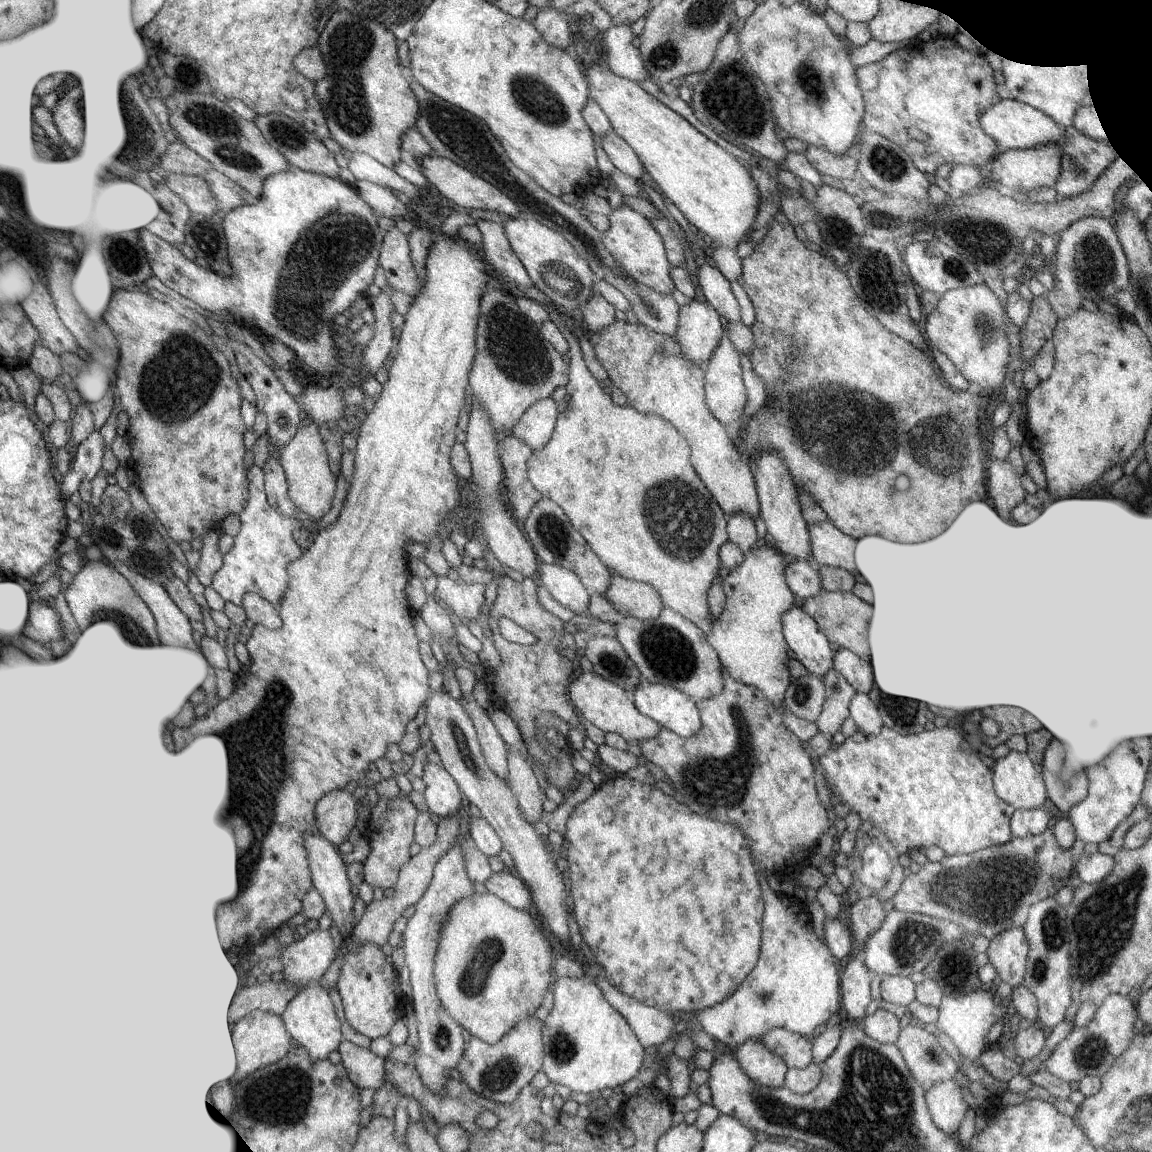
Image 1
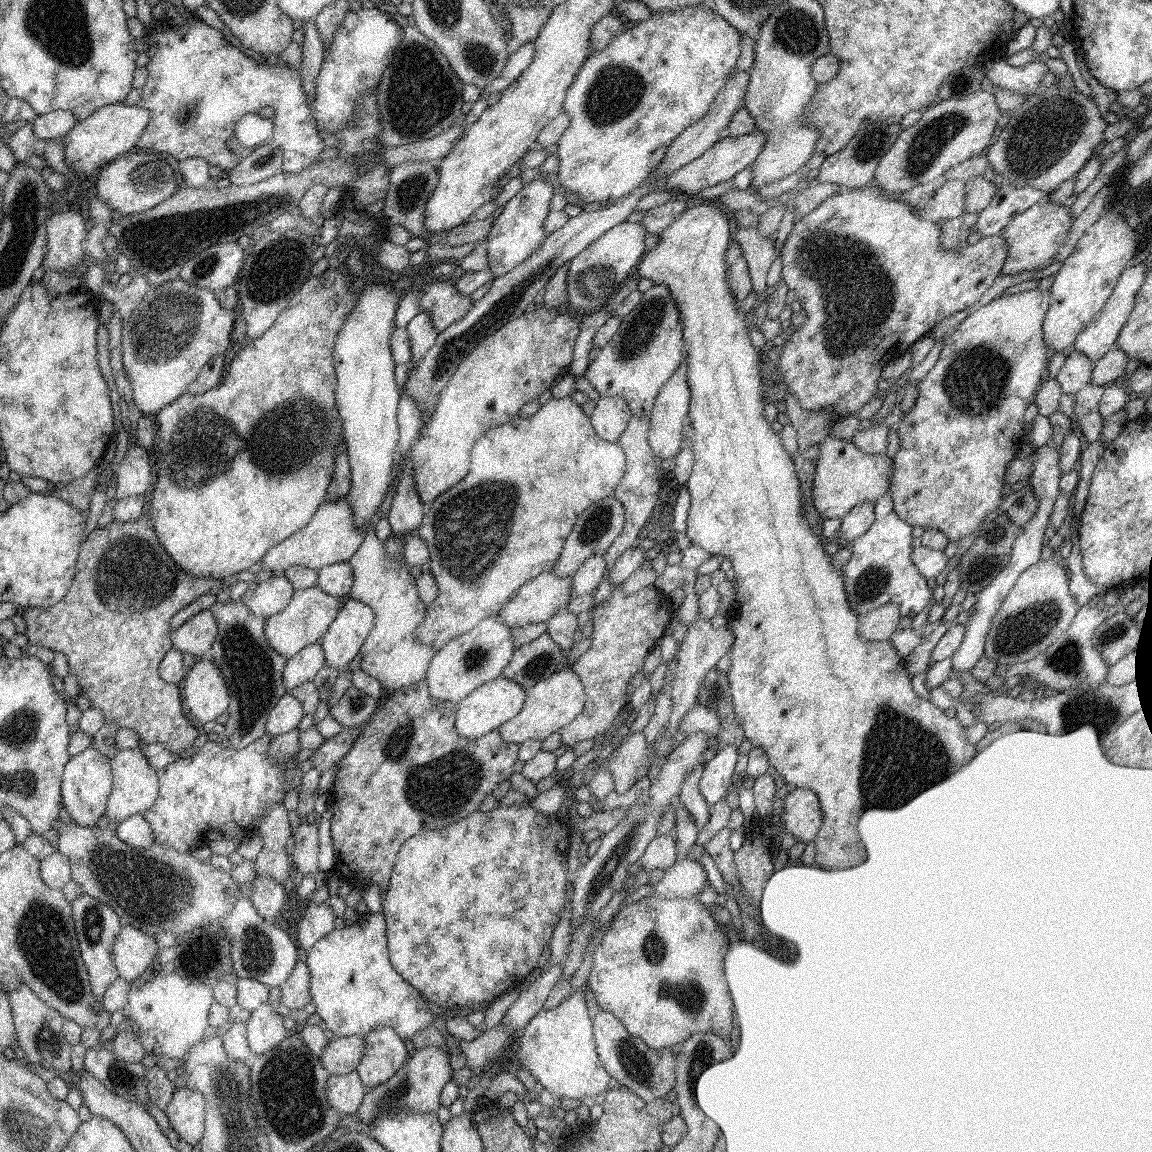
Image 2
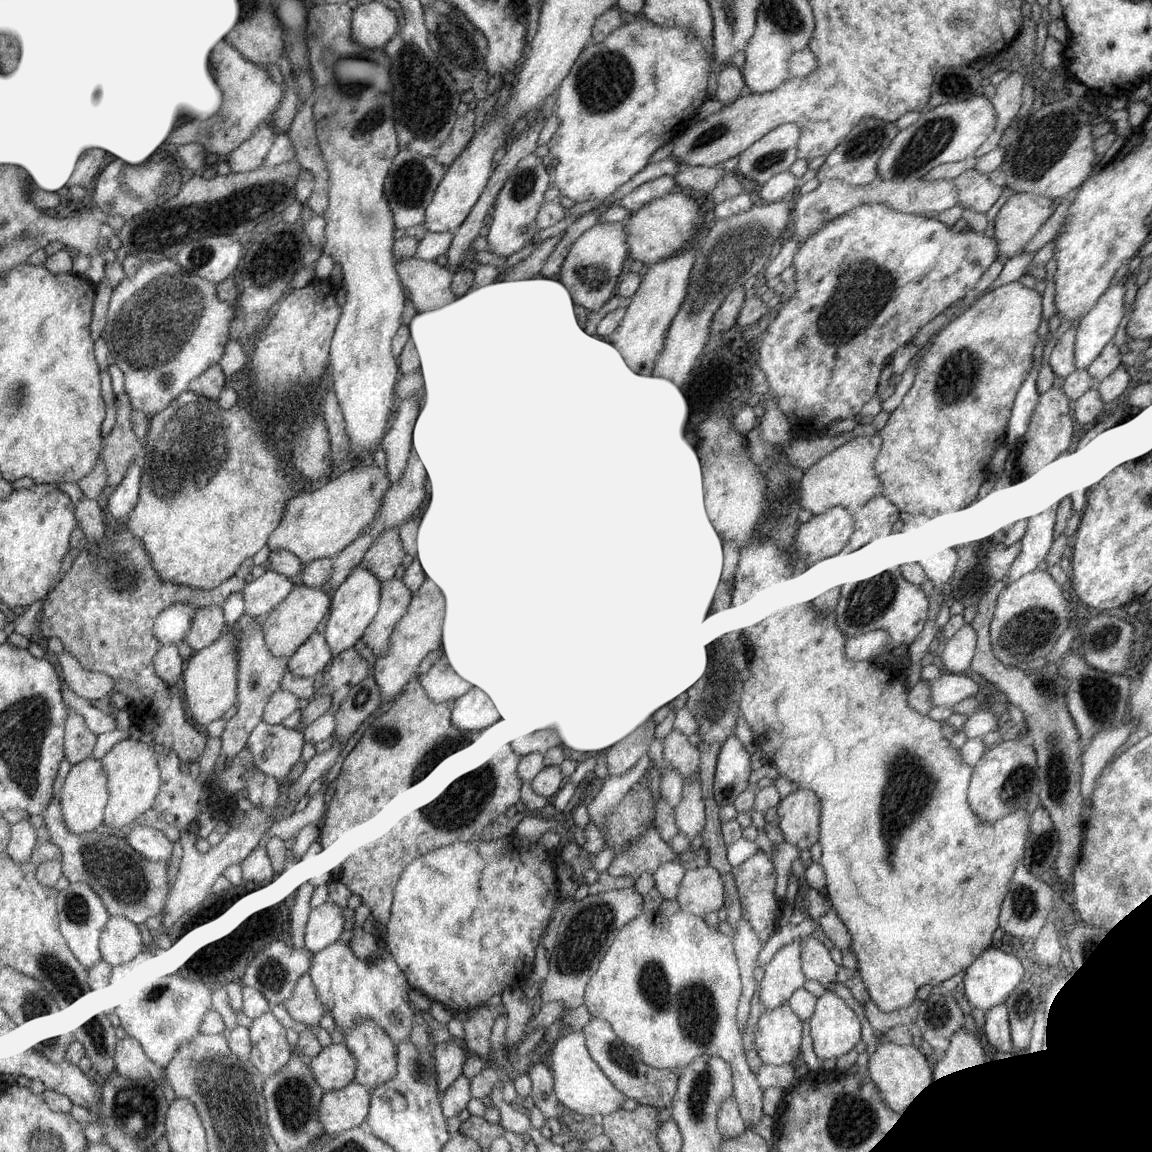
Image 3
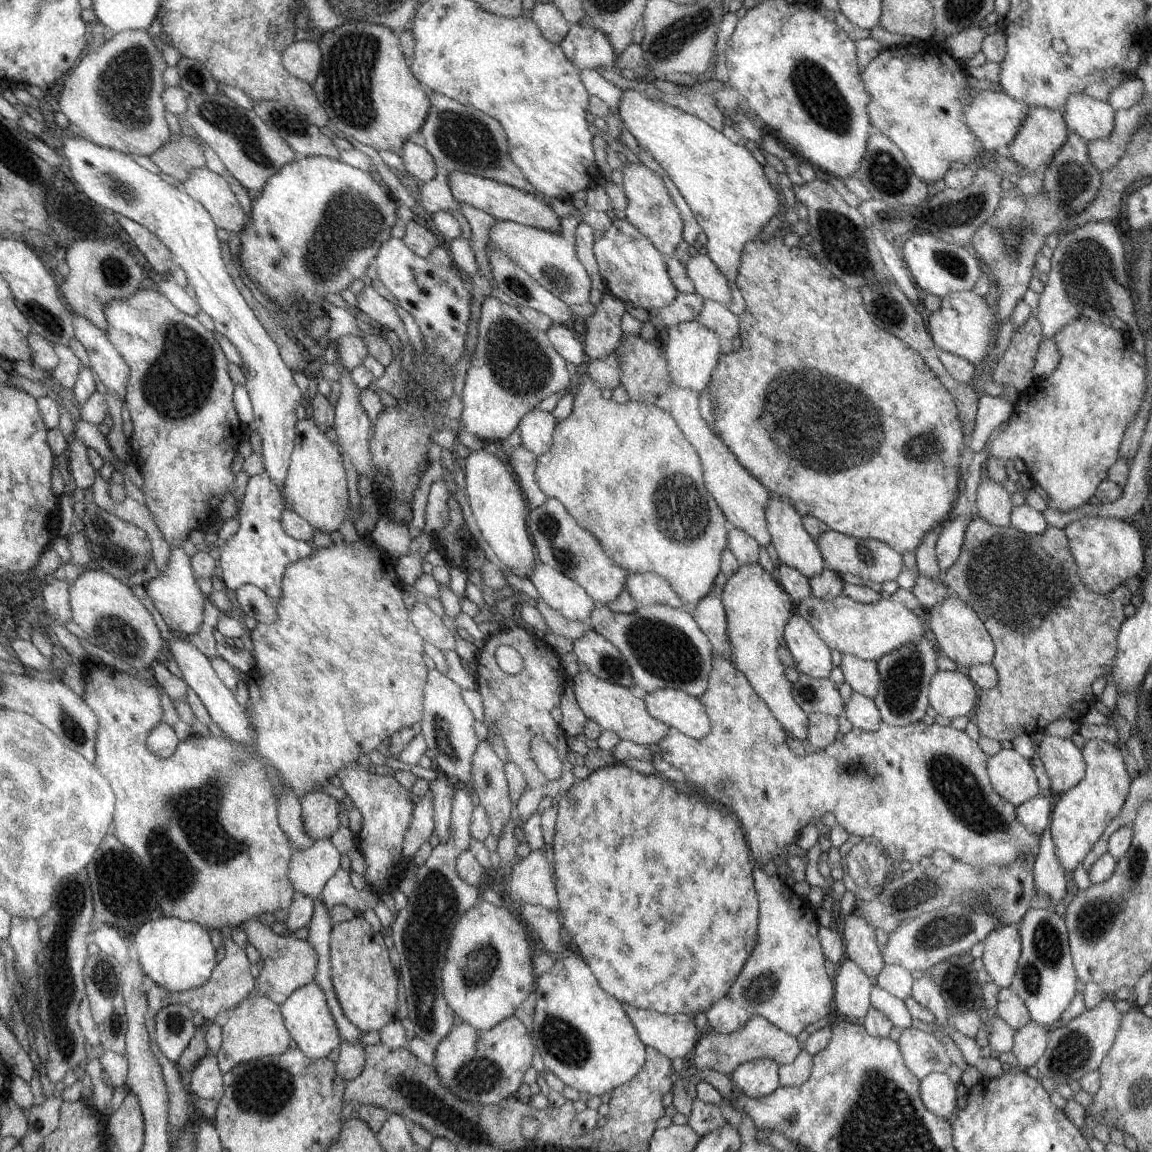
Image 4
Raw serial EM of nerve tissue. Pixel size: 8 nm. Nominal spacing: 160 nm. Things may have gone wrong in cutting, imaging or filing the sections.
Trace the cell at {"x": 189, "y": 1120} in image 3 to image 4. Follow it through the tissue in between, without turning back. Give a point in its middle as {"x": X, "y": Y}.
{"x": 938, "y": 1092}

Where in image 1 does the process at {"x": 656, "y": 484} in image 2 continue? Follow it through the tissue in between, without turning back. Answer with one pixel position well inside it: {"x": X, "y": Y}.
{"x": 514, "y": 453}

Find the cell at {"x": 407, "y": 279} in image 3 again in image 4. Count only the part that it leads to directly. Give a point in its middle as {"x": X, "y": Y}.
{"x": 692, "y": 352}

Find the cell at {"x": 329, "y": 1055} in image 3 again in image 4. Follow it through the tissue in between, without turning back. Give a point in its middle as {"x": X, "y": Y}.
{"x": 759, "y": 1039}

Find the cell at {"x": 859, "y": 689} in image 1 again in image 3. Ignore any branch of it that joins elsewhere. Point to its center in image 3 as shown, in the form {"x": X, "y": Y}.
{"x": 312, "y": 656}

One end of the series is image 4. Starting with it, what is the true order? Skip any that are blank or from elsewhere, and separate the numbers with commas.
4, 1, 2, 3

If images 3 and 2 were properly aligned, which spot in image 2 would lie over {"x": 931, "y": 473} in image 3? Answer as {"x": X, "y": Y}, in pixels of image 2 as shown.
{"x": 939, "y": 487}

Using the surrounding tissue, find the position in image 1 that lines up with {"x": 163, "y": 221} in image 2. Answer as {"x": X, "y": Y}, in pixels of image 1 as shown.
{"x": 988, "y": 221}

